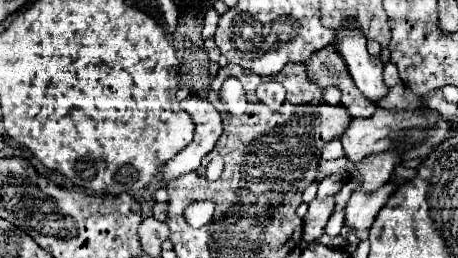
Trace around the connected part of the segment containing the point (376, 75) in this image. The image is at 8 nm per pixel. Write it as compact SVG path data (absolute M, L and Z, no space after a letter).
M346 19L342 27L336 29L336 39L332 47L344 59L350 77L354 79L356 87L370 99L378 101L388 93L382 81L382 61L372 57L366 49L366 35L358 27L354 27L354 19Z

